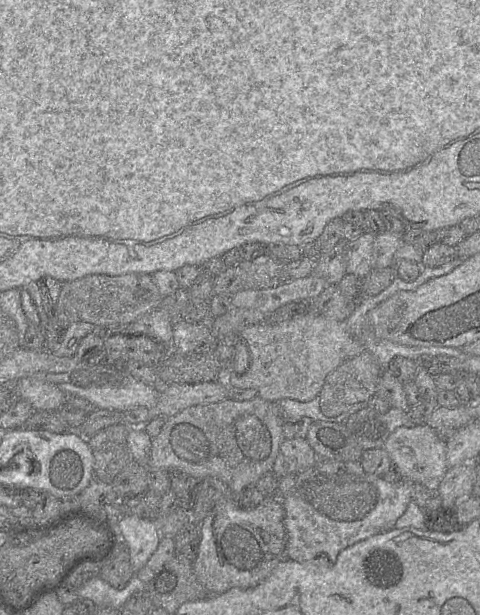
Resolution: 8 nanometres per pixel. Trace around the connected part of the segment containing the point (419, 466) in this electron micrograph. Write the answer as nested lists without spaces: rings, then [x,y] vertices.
[[[422,424],[397,428],[390,434],[383,448],[405,481],[420,483],[432,491],[438,488],[439,482],[449,469],[445,442],[433,428]]]

